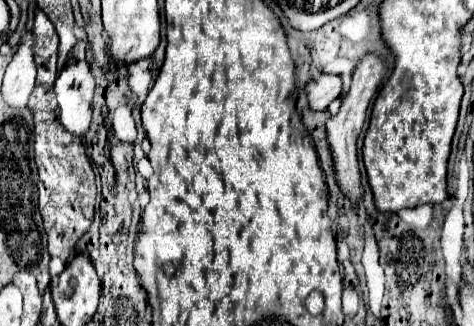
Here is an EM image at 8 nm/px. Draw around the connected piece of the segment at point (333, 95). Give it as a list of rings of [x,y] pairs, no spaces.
[[[321,75],[307,83],[307,103],[311,111],[325,111],[327,105],[341,95],[341,77]]]

